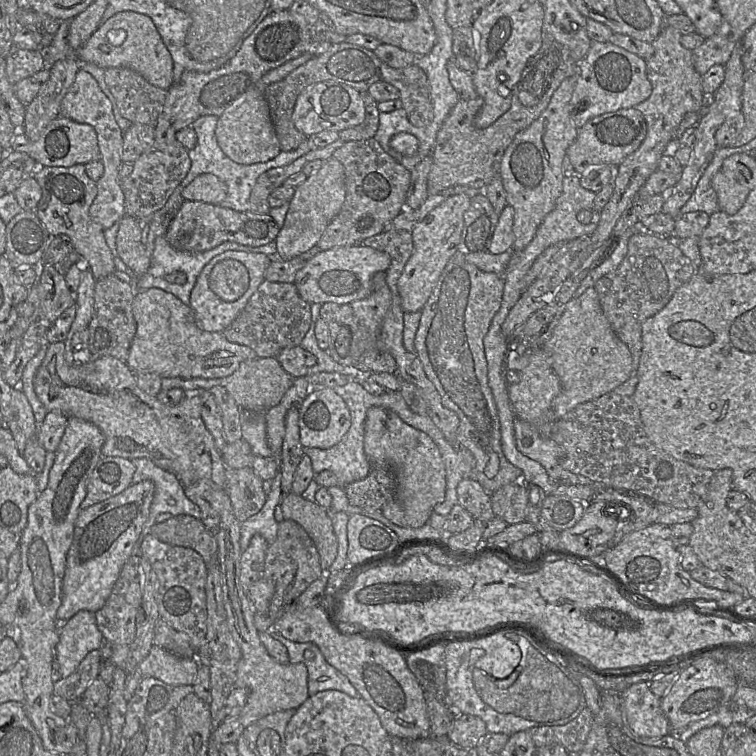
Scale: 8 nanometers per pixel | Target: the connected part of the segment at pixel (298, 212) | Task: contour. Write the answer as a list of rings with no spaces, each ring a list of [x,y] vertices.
[[[332,157],[326,160],[320,170],[296,187],[283,227],[275,240],[277,245],[276,258],[289,260],[317,245],[328,224],[341,211],[345,199],[345,169],[341,161]]]

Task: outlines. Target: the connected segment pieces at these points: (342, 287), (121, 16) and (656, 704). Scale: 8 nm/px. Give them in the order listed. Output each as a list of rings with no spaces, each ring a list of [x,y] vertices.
[[[368,246],[335,247],[307,260],[305,266],[296,273],[294,284],[300,297],[309,304],[351,304],[370,295],[373,275],[387,271],[390,263],[391,258],[387,253]]]
[[[122,11],[101,23],[85,45],[78,50],[80,63],[93,63],[104,69],[129,68],[149,83],[162,89],[173,84],[173,59],[152,19],[138,12]]]
[[[649,682],[631,685],[620,694],[621,710],[631,730],[641,737],[663,737],[671,733],[661,710],[661,699],[653,694]]]

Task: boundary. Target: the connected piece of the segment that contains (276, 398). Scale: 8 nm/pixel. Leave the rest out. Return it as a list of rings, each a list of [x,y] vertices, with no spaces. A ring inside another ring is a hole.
[[[261,357],[245,361],[232,375],[217,379],[220,379],[220,386],[227,390],[236,404],[242,410],[250,412],[266,412],[278,405],[294,381],[276,358]]]

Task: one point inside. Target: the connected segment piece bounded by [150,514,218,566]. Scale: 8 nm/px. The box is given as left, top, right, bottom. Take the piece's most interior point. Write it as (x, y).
(183, 530)

